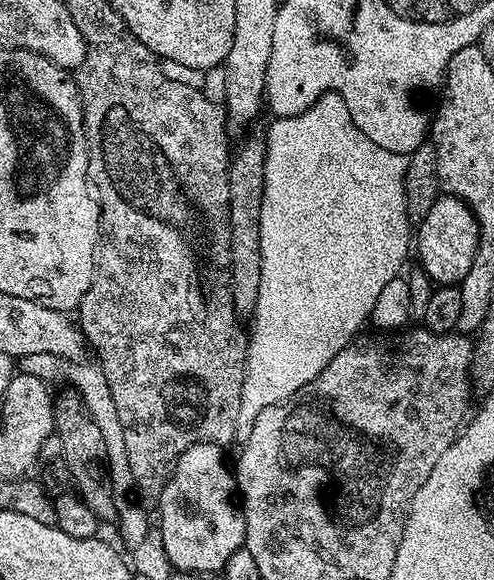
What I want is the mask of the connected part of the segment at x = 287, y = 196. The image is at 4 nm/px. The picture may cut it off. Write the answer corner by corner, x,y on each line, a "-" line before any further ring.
327,92
313,106
309,106
309,110
305,110
296,116
280,116
270,121
271,129
265,132
267,142
267,157
265,158
265,198
261,204
261,218
259,225
261,226
261,294
257,294
257,306
253,323
255,325
249,328
249,343
247,346
247,366
243,377
243,390
241,392
241,411
238,415
237,438
240,441
247,440
250,431
252,430
253,422
257,418
257,414
261,414
261,410
265,410
274,404
281,404
284,400
291,399
296,392
301,391
309,382
313,382
313,378
317,378
317,374
321,374
321,370
325,370
325,366
329,366
329,362
333,362
333,358
341,350
345,350
345,346
351,343
356,336
364,331
363,323
366,325
371,318
373,306
377,303
377,298
381,295
381,289
389,282
393,282
395,276
400,275
404,271
403,263
407,260
407,251
412,251
413,248
413,225
411,219
407,216
407,207
405,206
405,170
407,169
407,156
401,152
390,152
381,146
377,146
377,142
373,142
370,138
355,125
353,114
349,110
349,106
345,102
343,96
337,95
335,92

